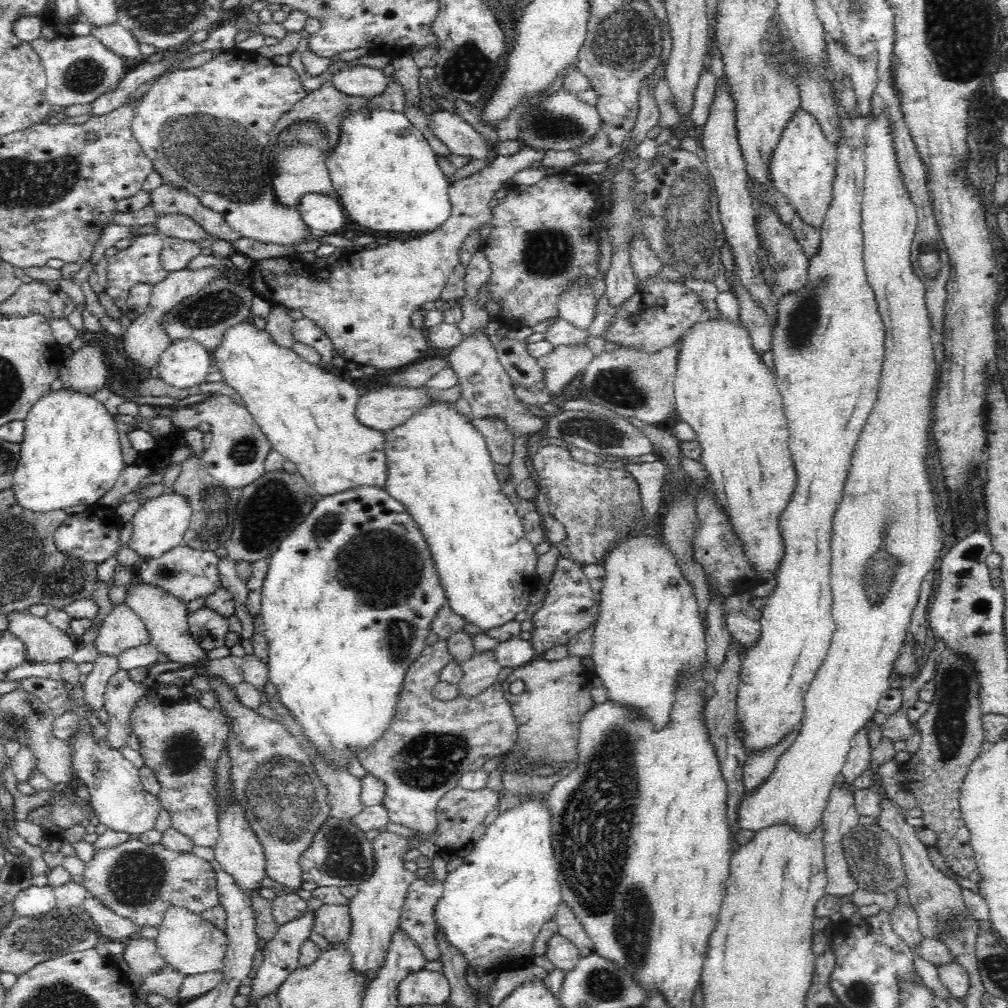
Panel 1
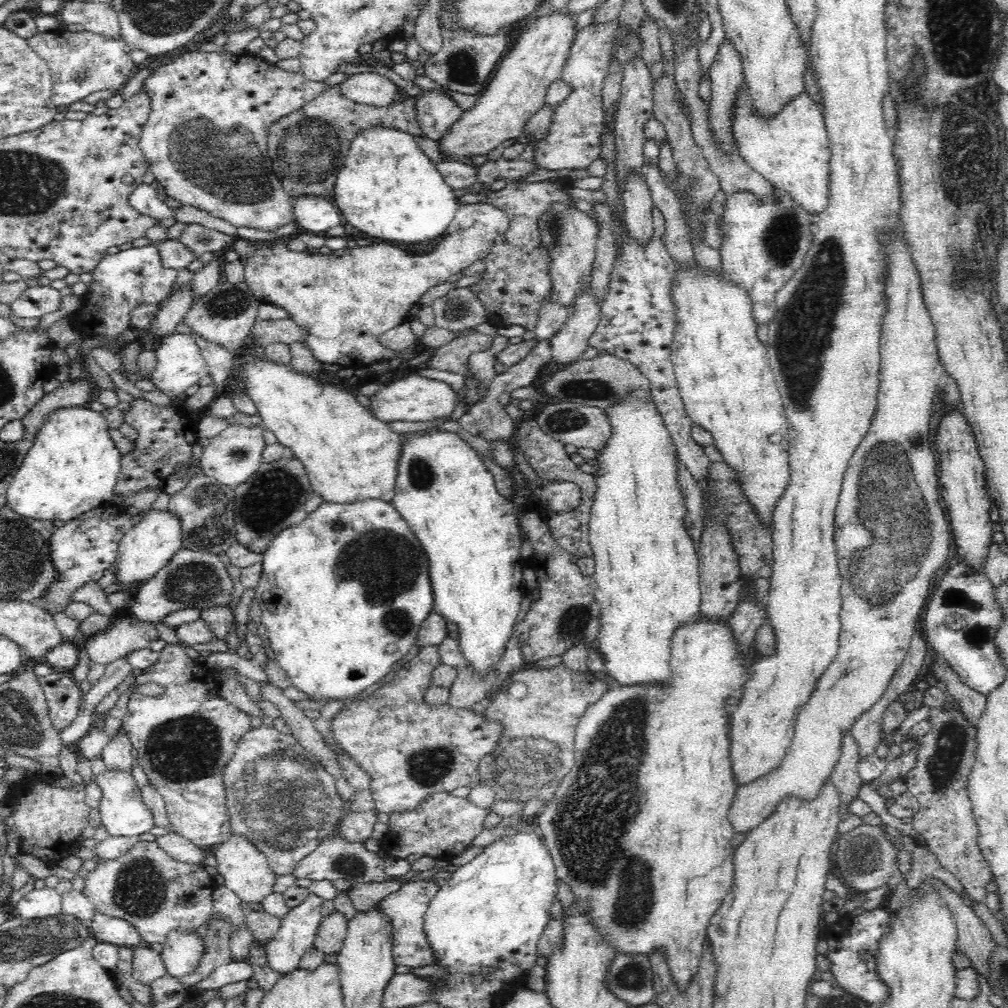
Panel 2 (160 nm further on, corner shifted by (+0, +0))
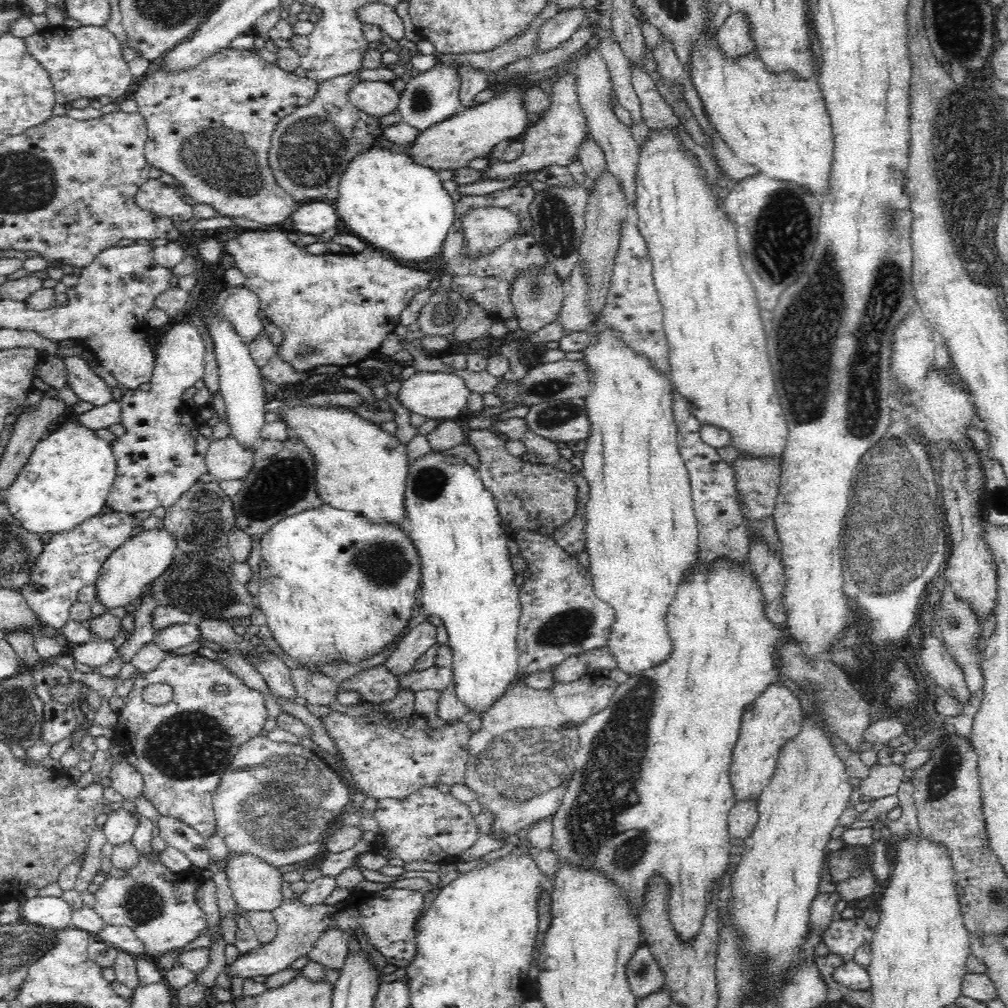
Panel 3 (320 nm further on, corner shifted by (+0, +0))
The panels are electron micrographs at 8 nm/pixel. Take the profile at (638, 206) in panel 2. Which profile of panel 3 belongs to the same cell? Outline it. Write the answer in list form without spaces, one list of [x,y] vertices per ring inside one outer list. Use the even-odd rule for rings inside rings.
[[[589,48],[588,52],[593,52],[591,55],[588,55],[586,59],[577,64],[577,78],[578,81],[578,93],[580,96],[580,103],[584,108],[584,113],[586,113],[588,129],[590,129],[590,138],[594,139],[599,147],[605,152],[605,159],[607,162],[608,171],[612,172],[612,175],[616,175],[616,178],[620,179],[620,185],[626,193],[626,199],[628,199],[628,209],[632,211],[635,210],[635,184],[634,179],[636,176],[638,159],[639,159],[639,150],[638,143],[636,139],[632,136],[631,127],[622,123],[614,113],[614,109],[611,108],[610,103],[610,88],[612,88],[612,80],[609,74],[609,70],[606,64],[606,61],[601,57],[601,53],[595,48]]]

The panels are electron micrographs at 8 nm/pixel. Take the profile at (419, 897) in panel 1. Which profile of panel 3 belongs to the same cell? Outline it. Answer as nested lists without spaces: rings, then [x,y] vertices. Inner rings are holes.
[[[384,888],[378,892],[367,893],[361,889],[354,889],[346,900],[336,904],[318,904],[307,906],[298,897],[284,899],[272,910],[273,918],[278,923],[278,932],[272,942],[260,944],[249,953],[238,956],[232,964],[226,965],[225,974],[253,978],[254,976],[270,976],[288,968],[300,956],[307,955],[314,942],[327,927],[338,926],[344,932],[355,934],[364,932],[368,940],[378,947],[388,964],[398,968],[406,968],[416,956],[416,918],[422,914],[424,894],[406,888]]]

